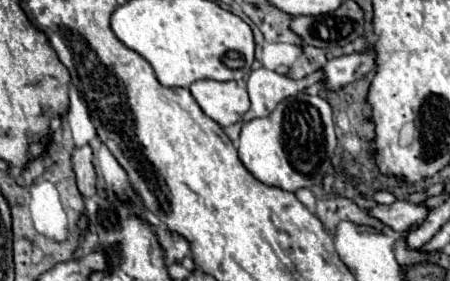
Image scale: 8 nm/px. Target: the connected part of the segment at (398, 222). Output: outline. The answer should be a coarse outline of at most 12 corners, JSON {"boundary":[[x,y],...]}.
{"boundary":[[395,201],[369,213],[395,231],[407,231],[427,219],[423,203]]}

